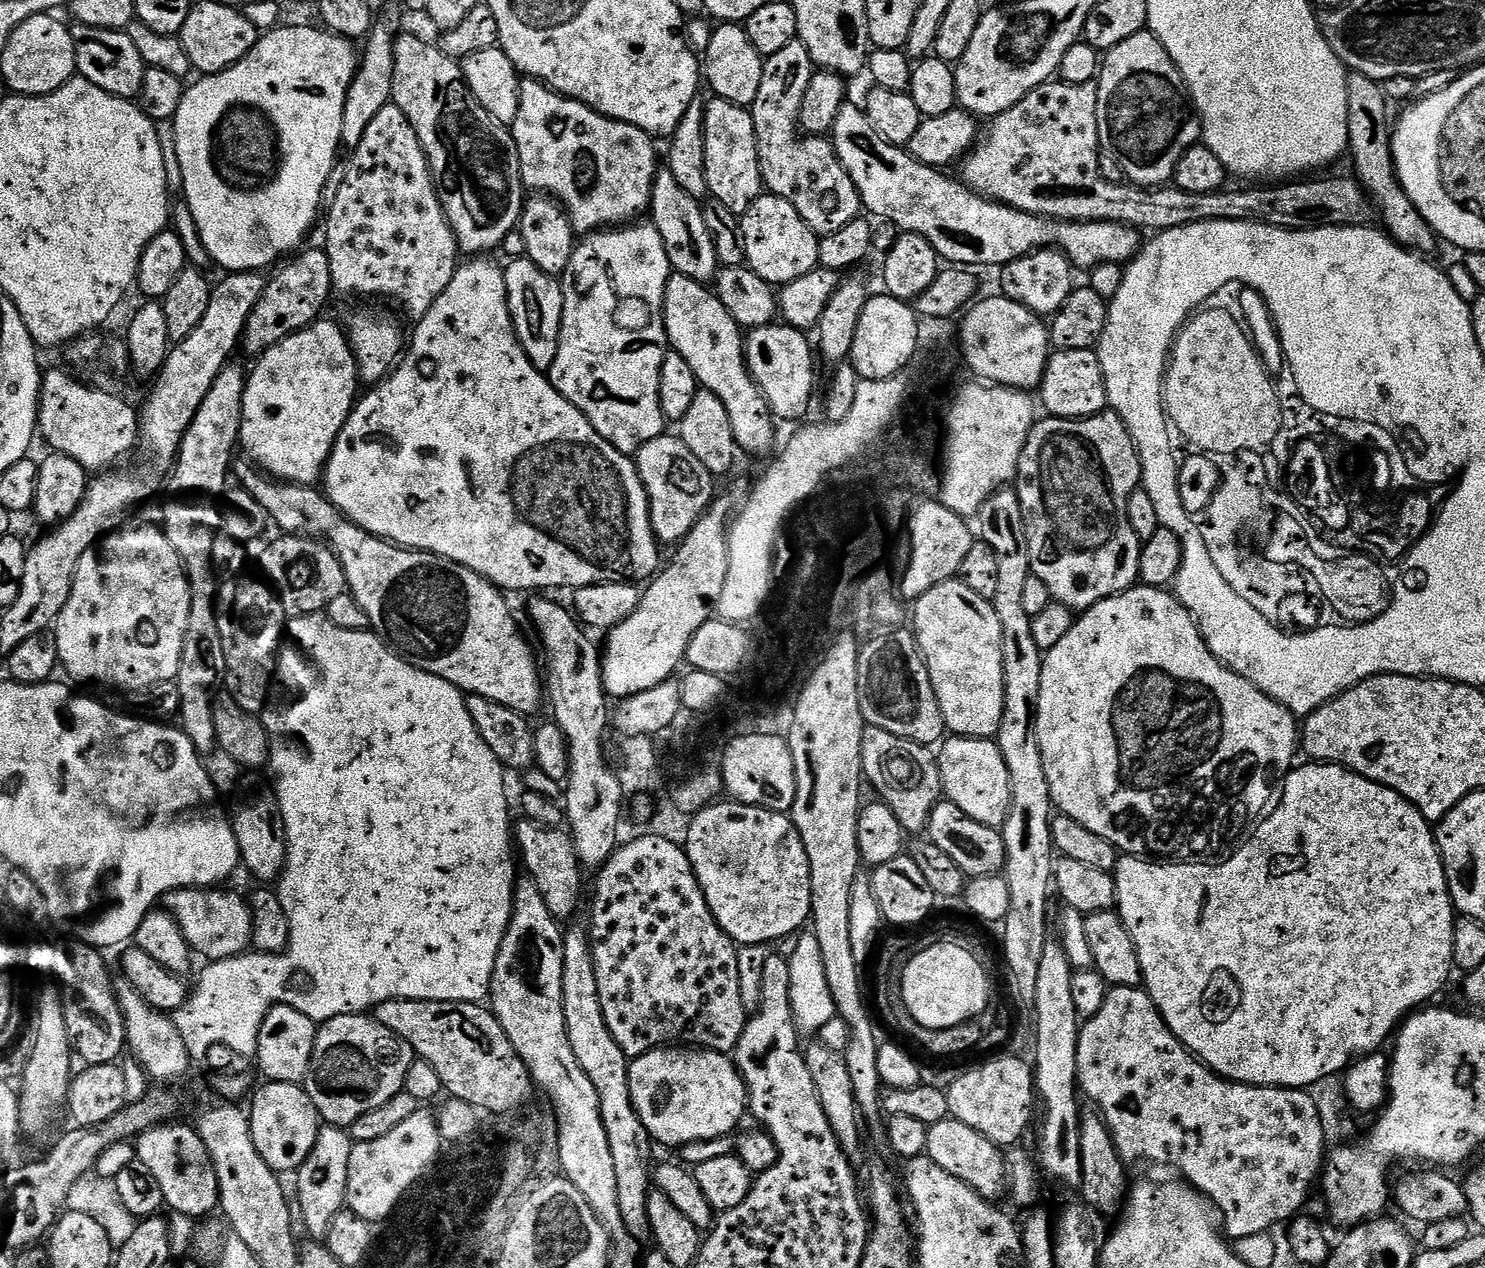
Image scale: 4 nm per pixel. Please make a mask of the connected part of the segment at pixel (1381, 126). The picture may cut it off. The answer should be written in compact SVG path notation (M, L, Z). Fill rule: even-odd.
M1348 72L1346 82L1346 118L1348 119L1348 152L1356 167L1354 178L1372 198L1375 211L1384 219L1383 231L1397 244L1421 254L1432 254L1438 237L1422 218L1420 211L1410 202L1406 190L1396 176L1396 163L1392 157L1393 121L1388 121L1390 101L1381 81L1361 72Z

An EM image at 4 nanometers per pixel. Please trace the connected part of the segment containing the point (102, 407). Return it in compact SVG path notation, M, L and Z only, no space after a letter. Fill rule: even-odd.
M45 371L40 385L40 414L38 432L49 444L52 452L61 452L74 458L89 470L108 470L120 456L120 440L135 441L137 429L128 424L120 428L120 416L128 416L132 408L124 400L103 392L100 388L87 388L64 372Z

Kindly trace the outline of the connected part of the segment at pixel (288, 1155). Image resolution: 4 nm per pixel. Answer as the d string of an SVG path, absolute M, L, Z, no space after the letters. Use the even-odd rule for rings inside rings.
M271 1082L263 1085L251 1097L250 1119L252 1121L252 1141L262 1154L262 1162L270 1166L277 1174L295 1174L310 1158L310 1150L314 1150L314 1142L322 1127L320 1111L314 1106L310 1094L300 1084L290 1082Z

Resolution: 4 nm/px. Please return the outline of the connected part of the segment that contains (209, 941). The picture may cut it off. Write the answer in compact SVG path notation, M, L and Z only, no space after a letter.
M179 888L162 897L163 907L178 922L193 953L205 956L205 961L229 960L245 955L252 943L252 909L249 901L232 892L210 888Z

